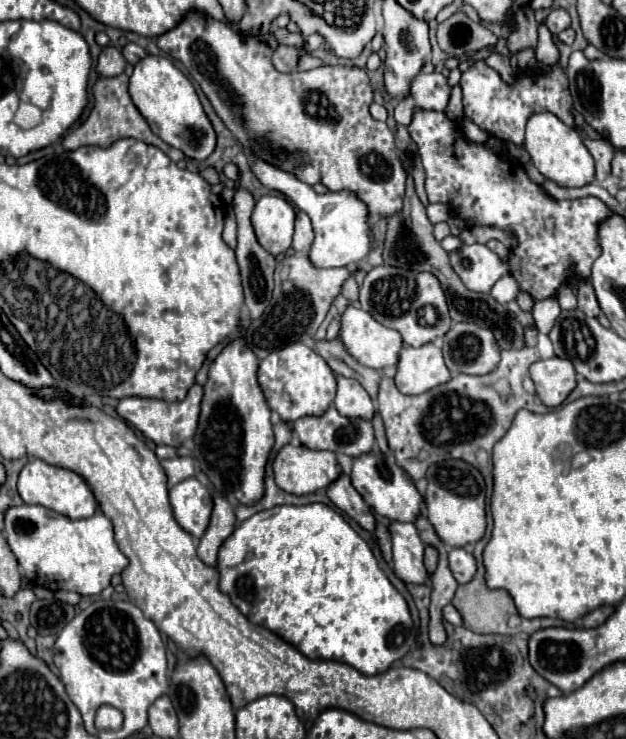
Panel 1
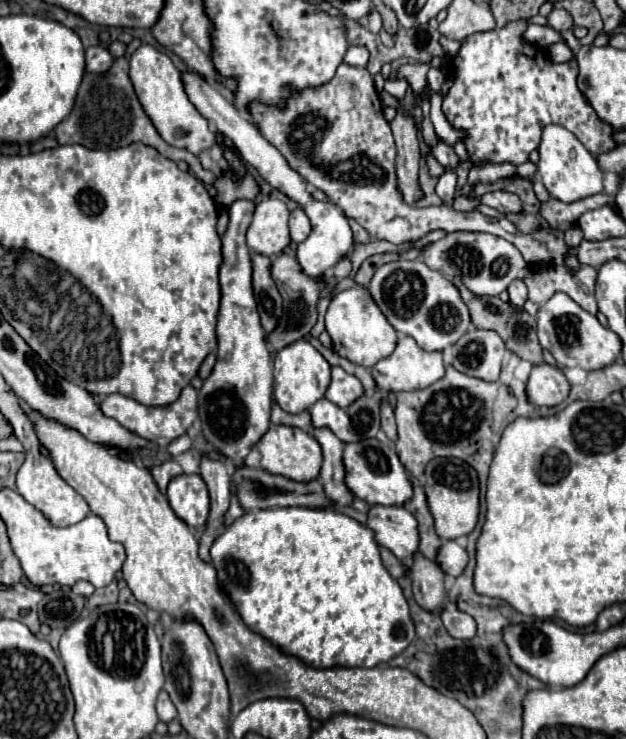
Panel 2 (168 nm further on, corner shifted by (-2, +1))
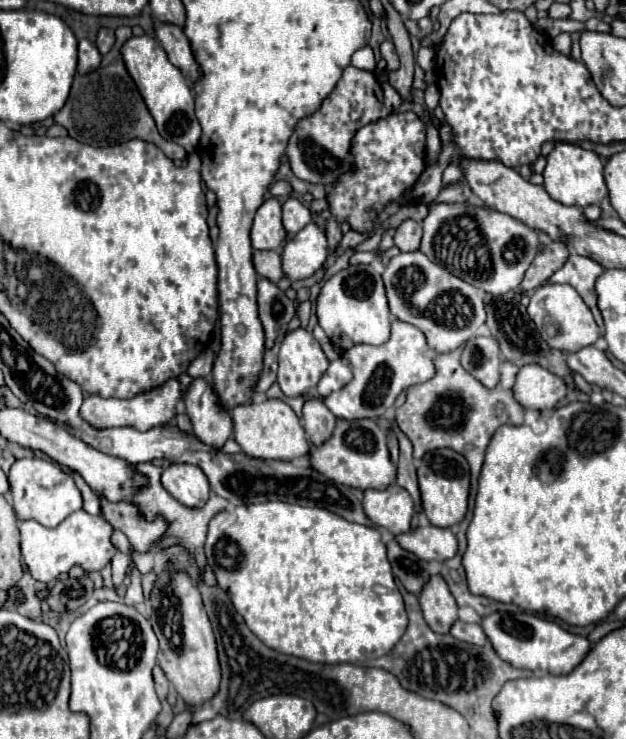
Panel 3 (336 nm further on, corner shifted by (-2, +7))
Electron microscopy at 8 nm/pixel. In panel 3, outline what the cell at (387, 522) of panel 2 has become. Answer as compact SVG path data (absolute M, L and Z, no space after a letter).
M397 484L387 490L365 490L363 510L371 524L385 528L393 536L407 534L411 530L413 500L409 492Z

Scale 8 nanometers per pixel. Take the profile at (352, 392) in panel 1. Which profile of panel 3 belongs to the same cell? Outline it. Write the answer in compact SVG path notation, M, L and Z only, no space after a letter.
M337 358L329 364L327 372L319 380L317 392L325 398L329 392L335 392L335 390L341 390L343 386L347 386L351 380L353 380L353 374L351 374L349 364L343 358Z

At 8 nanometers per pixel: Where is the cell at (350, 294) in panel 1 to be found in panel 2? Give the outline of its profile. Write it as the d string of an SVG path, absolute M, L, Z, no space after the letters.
M345 256L345 258L341 258L335 266L333 266L333 274L335 274L335 278L347 278L349 274L351 274L351 260Z

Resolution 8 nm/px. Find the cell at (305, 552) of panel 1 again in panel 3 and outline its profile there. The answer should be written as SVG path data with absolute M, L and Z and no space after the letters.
M261 502L261 504L235 506L235 508L223 510L209 524L207 542L205 542L205 556L207 556L209 566L215 572L217 584L229 592L233 606L245 618L245 624L249 624L249 630L265 646L269 646L281 654L289 654L289 656L297 656L297 658L305 658L309 662L321 662L321 664L341 664L341 662L361 664L363 660L381 658L387 652L391 652L391 648L401 640L401 636L407 630L405 602L403 602L403 596L401 596L401 592L395 584L395 578L391 574L391 564L387 560L387 550L385 550L385 544L381 542L379 530L373 526L347 522L345 518L341 518L341 516L337 516L325 508L305 508L305 506L287 504L287 502Z

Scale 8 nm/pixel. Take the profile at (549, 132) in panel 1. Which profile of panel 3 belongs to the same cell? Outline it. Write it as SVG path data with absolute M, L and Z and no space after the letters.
M555 142L555 148L547 156L547 166L545 166L543 178L545 178L543 186L545 186L547 194L565 206L599 204L607 196L607 186L603 180L603 164L601 164L599 156L591 150L585 150L575 144Z

